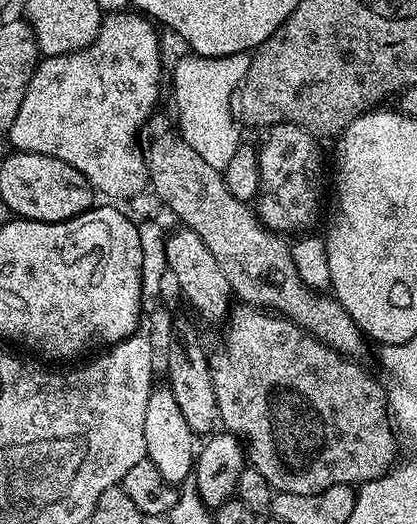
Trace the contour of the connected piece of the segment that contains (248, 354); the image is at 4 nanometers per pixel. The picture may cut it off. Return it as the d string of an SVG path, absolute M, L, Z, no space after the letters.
M236 305L226 326L223 351L210 359L218 421L228 435L244 438L239 440L245 443L250 469L261 472L272 491L316 494L325 492L325 488L379 478L395 465L397 431L389 413L384 383L379 383L365 367L358 366L356 359L338 354L282 314L257 306Z

